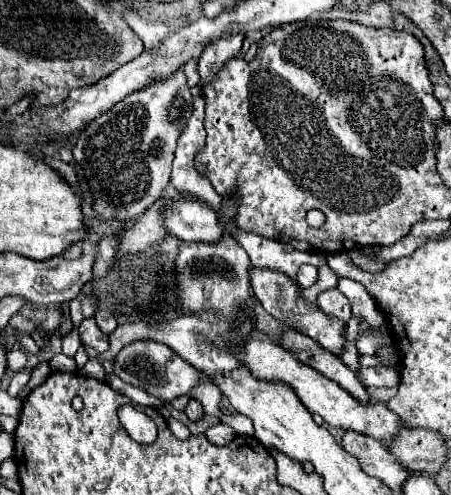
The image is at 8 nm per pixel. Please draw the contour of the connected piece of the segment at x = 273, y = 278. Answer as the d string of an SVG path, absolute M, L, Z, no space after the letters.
M250 270L250 282L252 282L252 290L256 294L256 298L260 300L262 308L270 314L276 316L280 322L284 322L288 328L310 336L312 340L318 340L318 344L322 348L326 348L328 352L340 356L342 348L344 348L344 324L338 324L338 320L330 320L328 316L322 316L322 312L318 312L318 306L308 306L302 296L300 296L300 288L298 284L294 284L292 280L286 280L286 276L278 274L278 272L270 272L270 270Z

